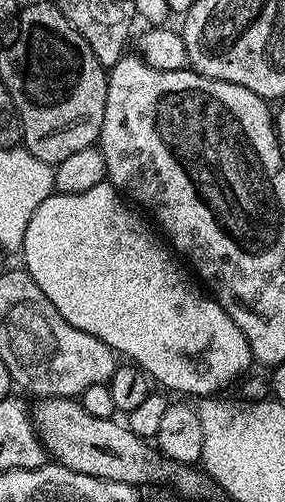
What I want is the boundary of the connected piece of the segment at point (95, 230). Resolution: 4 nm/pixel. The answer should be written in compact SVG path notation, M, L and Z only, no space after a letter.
M110 183L89 187L89 191L81 191L81 195L54 192L45 199L45 203L41 203L41 207L37 207L37 211L33 211L33 219L29 219L29 227L25 227L25 239L21 250L21 256L23 256L22 268L27 270L27 274L34 279L37 287L41 287L41 291L45 291L45 299L49 299L49 303L53 303L53 307L57 307L57 311L61 311L61 315L70 325L93 335L97 339L101 339L101 343L105 343L115 350L116 354L123 356L124 353L127 356L124 358L130 359L138 365L144 373L150 376L152 382L159 384L160 381L164 385L164 387L162 386L164 390L172 389L175 395L192 393L192 398L195 399L218 394L220 391L226 390L223 389L226 385L233 384L250 365L253 365L249 343L245 339L245 335L241 335L241 327L237 327L237 323L233 323L233 319L229 319L229 315L215 302L214 297L208 295L196 284L192 274L180 264L176 254L165 244L164 238L150 224L147 226L138 215L140 216L124 200L119 190Z

